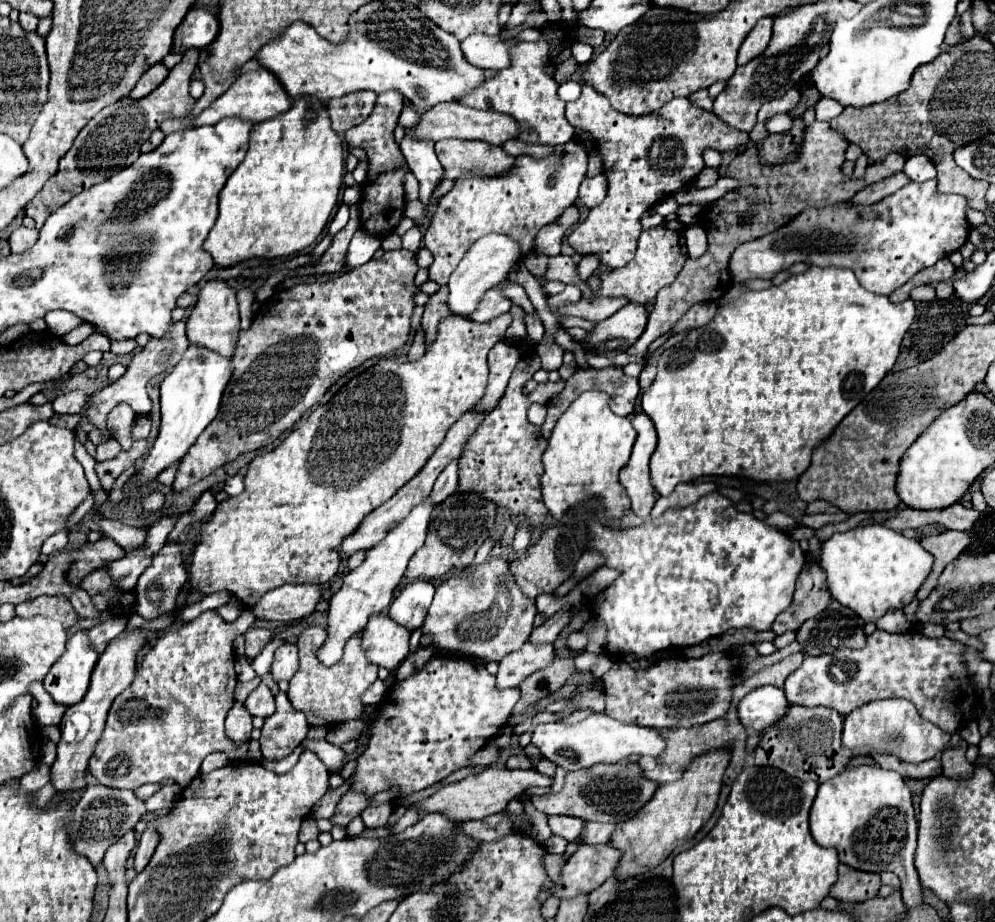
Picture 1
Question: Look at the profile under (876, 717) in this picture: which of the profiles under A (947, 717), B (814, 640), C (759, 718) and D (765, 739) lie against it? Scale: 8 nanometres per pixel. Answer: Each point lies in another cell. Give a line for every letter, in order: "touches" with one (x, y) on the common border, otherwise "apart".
A: touches (910, 702)
B: apart
C: apart
D: touches (841, 738)

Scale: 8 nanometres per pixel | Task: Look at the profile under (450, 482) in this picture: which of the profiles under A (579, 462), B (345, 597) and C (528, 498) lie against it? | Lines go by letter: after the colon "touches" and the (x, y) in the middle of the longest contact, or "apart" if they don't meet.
A: apart
B: touches (433, 498)
C: touches (458, 474)

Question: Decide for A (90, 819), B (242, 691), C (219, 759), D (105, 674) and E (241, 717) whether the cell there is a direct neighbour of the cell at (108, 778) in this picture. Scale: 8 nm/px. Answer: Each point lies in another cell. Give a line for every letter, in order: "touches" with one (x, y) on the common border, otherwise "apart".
A: touches (114, 787)
B: touches (234, 692)
C: touches (214, 752)
D: touches (108, 713)
E: touches (225, 728)

